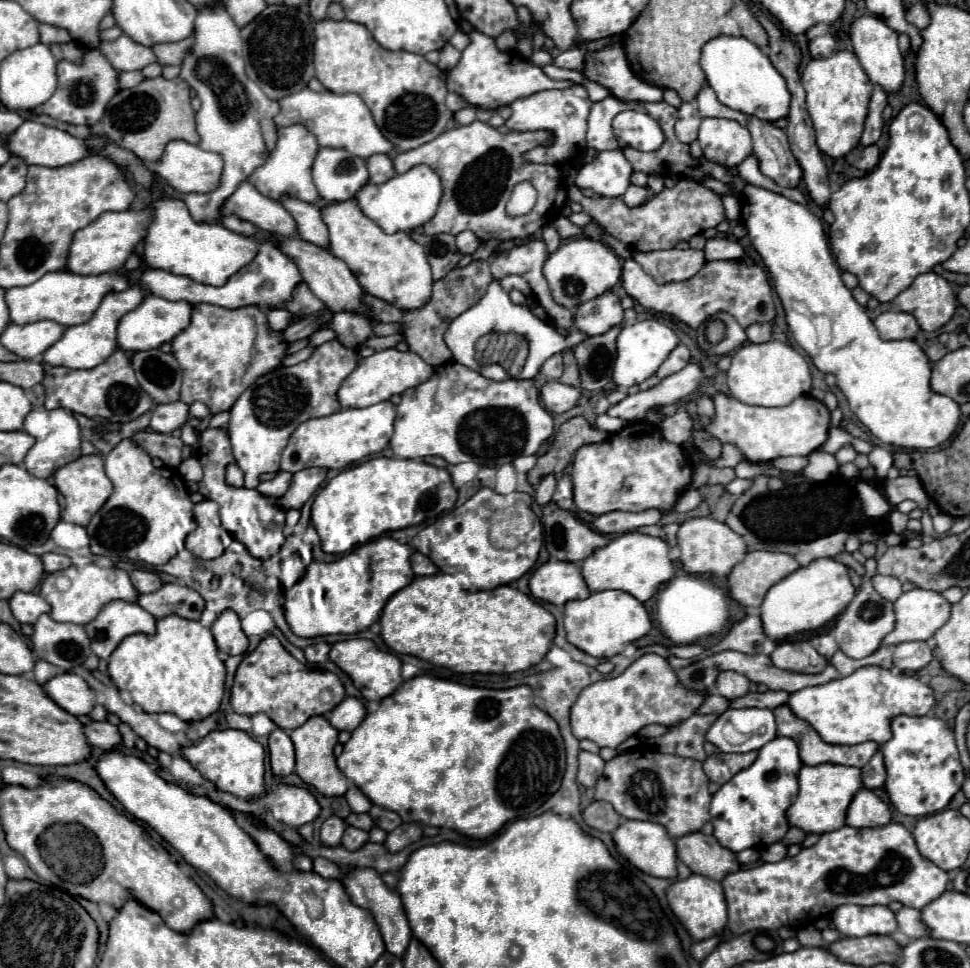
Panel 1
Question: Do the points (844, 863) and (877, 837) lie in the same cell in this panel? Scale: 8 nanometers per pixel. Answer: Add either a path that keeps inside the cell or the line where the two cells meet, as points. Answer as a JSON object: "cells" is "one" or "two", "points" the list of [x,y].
{"cells":"one","points":[[846,862],[848,848]]}

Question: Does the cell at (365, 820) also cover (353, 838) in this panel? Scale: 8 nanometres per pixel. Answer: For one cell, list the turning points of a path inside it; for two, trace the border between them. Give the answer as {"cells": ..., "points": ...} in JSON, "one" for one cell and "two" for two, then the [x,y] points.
{"cells":"two","points":[[346,825],[351,825],[355,828],[360,828],[361,830],[368,831]]}

